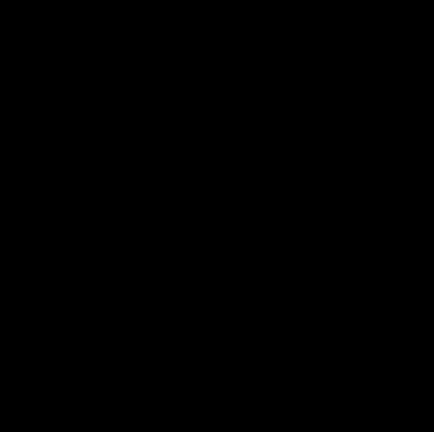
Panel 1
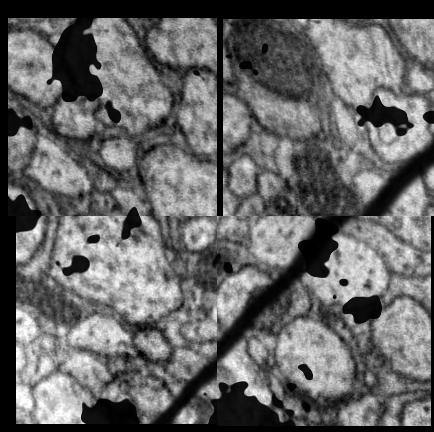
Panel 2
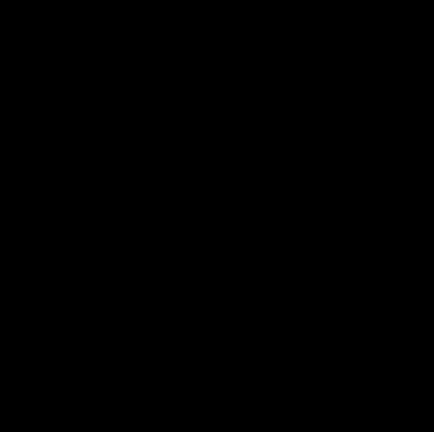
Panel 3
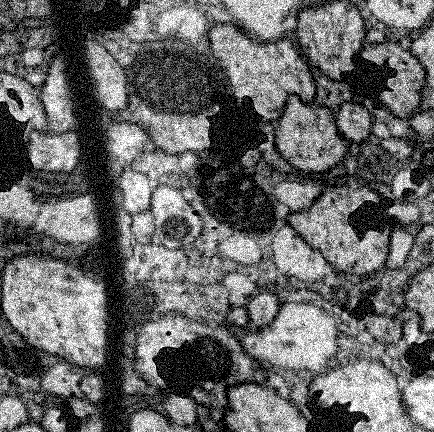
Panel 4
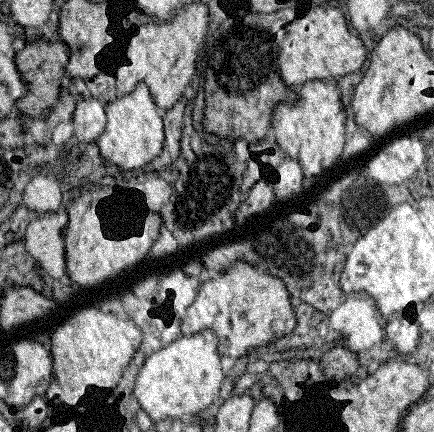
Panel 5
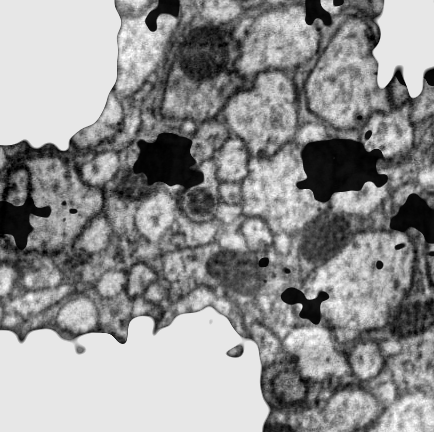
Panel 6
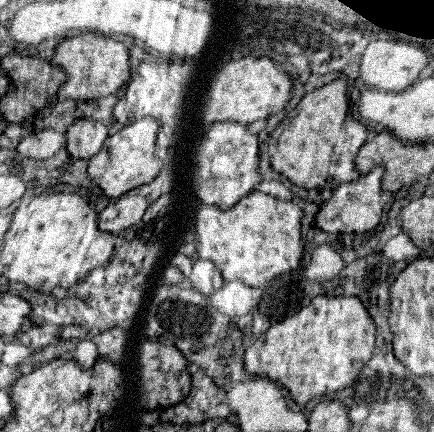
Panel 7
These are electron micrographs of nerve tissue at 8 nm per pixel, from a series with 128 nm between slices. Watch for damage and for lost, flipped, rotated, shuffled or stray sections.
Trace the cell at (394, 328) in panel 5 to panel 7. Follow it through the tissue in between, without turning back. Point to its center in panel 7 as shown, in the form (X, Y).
(328, 421)

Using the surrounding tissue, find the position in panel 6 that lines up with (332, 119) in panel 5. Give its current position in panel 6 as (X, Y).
(285, 100)

